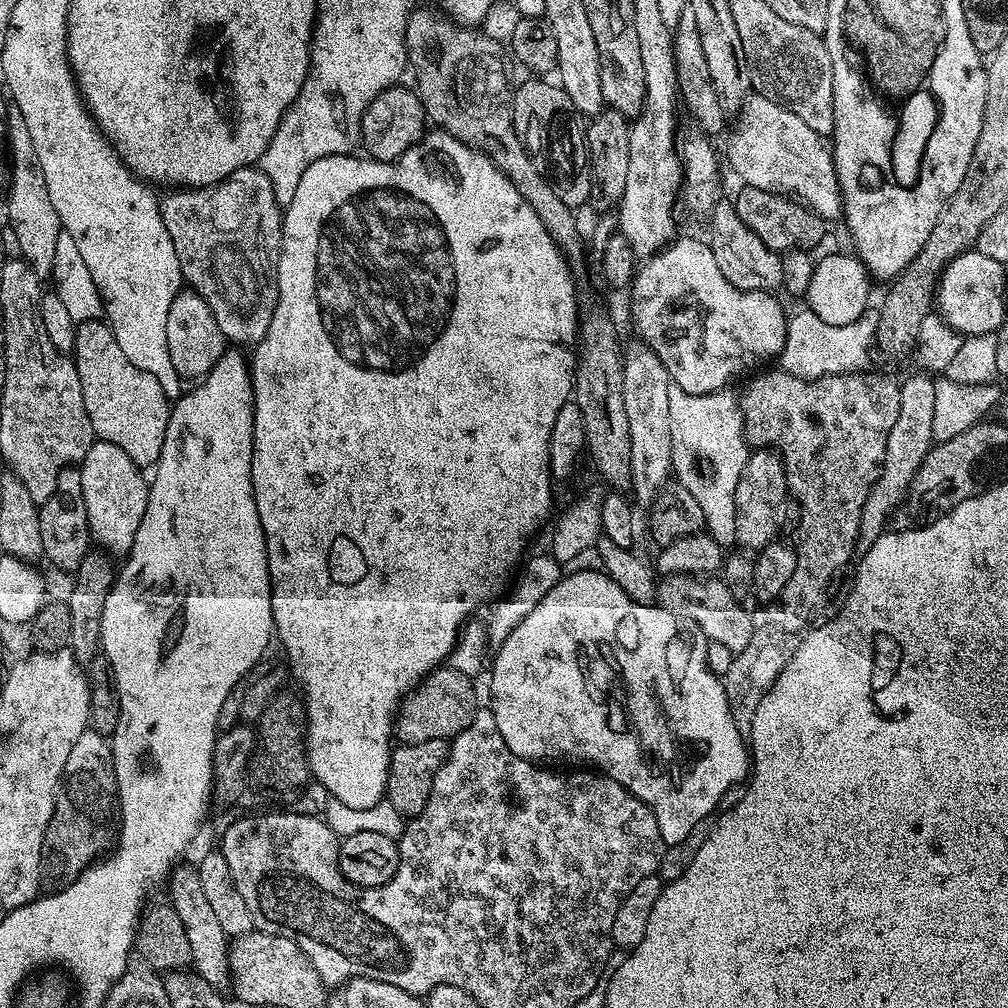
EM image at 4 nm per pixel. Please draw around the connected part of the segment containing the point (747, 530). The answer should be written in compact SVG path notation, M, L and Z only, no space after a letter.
M757 448L749 455L738 478L737 489L734 490L734 502L736 503L737 527L736 544L749 553L755 554L767 544L773 543L776 536L782 532L784 523L784 503L790 499L788 483L784 477L784 461L780 459L780 453L770 448Z

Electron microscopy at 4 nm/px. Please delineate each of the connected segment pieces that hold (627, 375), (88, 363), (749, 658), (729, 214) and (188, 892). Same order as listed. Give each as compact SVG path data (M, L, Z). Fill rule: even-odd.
M636 342L629 352L627 349L623 353L623 358L626 422L630 422L630 492L637 505L648 506L666 487L674 472L669 411L670 381L666 366L662 366L658 354L654 354L654 350L650 350L643 342Z
M103 319L84 320L76 325L71 355L82 382L82 402L90 414L90 426L99 439L112 442L131 458L141 470L151 469L162 454L170 399L155 375L140 370L130 362Z
M783 630L761 631L752 635L746 650L735 653L730 662L730 670L722 677L726 690L726 702L730 706L730 718L734 718L734 726L738 726L738 734L745 738L751 737L754 710L758 710L758 702L767 694L767 687L777 669L784 660L791 656L794 646L800 644L797 633Z
M721 202L717 204L716 211L711 213L712 237L710 243L712 253L718 262L718 270L726 276L726 282L730 282L743 292L768 292L775 293L783 285L781 253L771 252L766 242L742 218L738 218L736 205L732 202Z
M177 866L173 868L171 876L166 881L167 888L167 903L172 905L174 914L178 914L182 926L186 929L186 939L190 941L191 967L199 976L206 978L206 982L210 982L210 986L214 986L218 990L227 989L232 979L228 965L230 938L222 930L222 926L214 914L214 909L206 899L199 871L195 867Z

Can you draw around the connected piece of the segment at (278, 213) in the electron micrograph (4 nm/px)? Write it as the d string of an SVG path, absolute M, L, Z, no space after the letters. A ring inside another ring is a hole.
M253 166L238 170L227 180L220 184L211 184L208 188L180 188L169 192L172 193L159 201L160 210L162 221L166 224L167 233L170 234L170 240L173 242L174 251L178 256L178 262L181 263L183 283L209 304L209 308L214 314L214 321L218 322L218 329L220 329L226 341L232 344L234 342L236 344L233 345L236 346L259 344L263 340L266 330L270 330L270 322L274 318L274 310L278 306L276 271L278 270L278 258L280 257L280 245L282 243L282 206L274 196L274 186L270 186L270 178L266 178L266 174L261 172L259 167Z

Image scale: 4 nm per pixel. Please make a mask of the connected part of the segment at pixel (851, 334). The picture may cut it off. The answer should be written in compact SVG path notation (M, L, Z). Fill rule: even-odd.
M807 308L801 309L801 312L793 313L789 317L787 338L783 350L778 360L781 369L791 373L796 377L802 377L804 380L816 380L818 377L837 376L856 374L863 371L870 360L870 350L874 348L876 341L876 331L879 328L879 313L869 310L859 317L854 323L846 326L831 326L828 322L823 322L822 318Z

